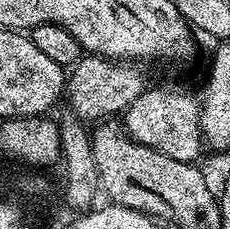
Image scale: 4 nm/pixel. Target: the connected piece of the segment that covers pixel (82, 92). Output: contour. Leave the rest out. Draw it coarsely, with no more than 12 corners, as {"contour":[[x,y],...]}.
{"contour":[[84,55],[65,101],[84,123],[121,115],[143,94],[142,68]]}

